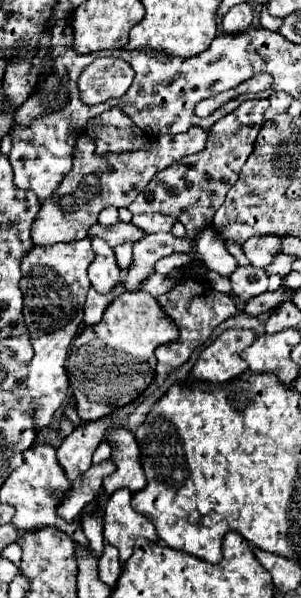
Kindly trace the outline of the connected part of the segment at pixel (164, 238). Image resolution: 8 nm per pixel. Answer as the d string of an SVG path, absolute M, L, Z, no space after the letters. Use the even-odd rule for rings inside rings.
M169 232L147 234L145 240L133 246L133 264L123 278L123 286L129 292L141 290L141 284L149 278L149 272L155 272L155 262L171 256L171 254L191 254L193 240L191 238L175 238Z

